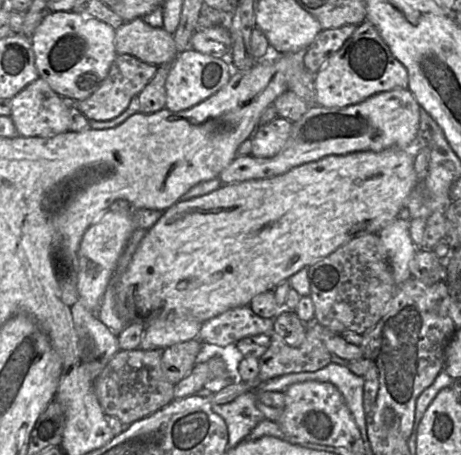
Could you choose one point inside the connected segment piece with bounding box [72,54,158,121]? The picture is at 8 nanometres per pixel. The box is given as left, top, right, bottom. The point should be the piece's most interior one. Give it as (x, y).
(128, 75)

